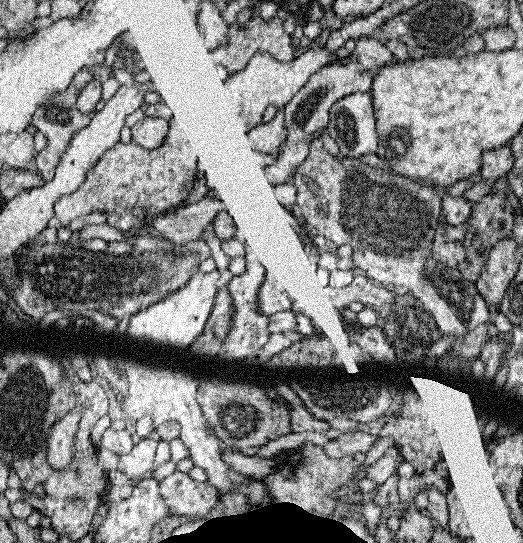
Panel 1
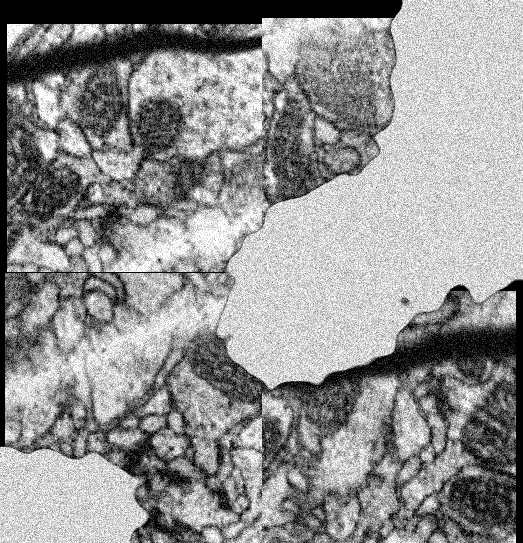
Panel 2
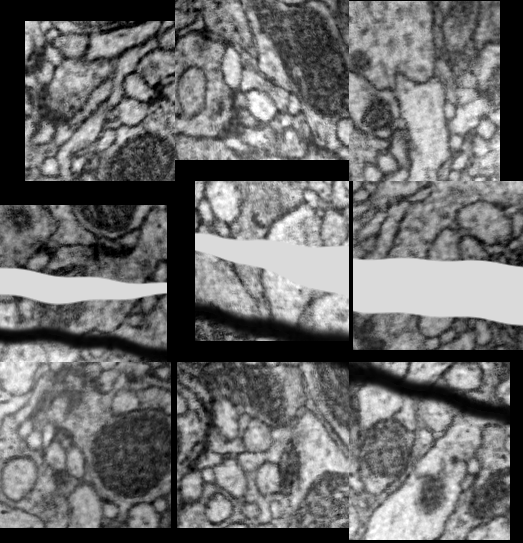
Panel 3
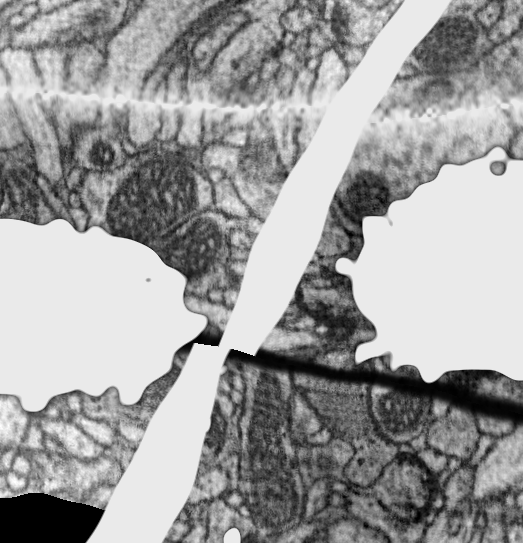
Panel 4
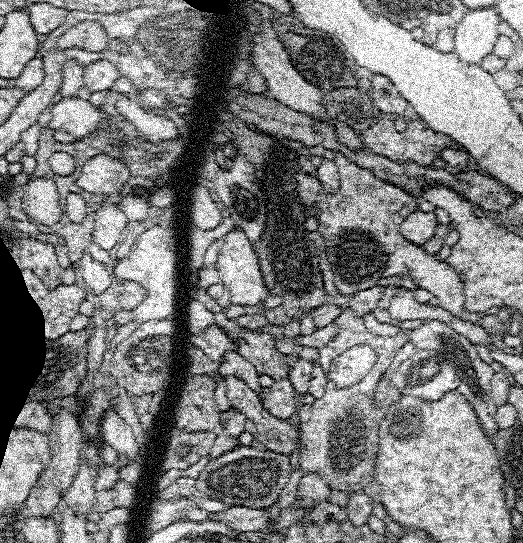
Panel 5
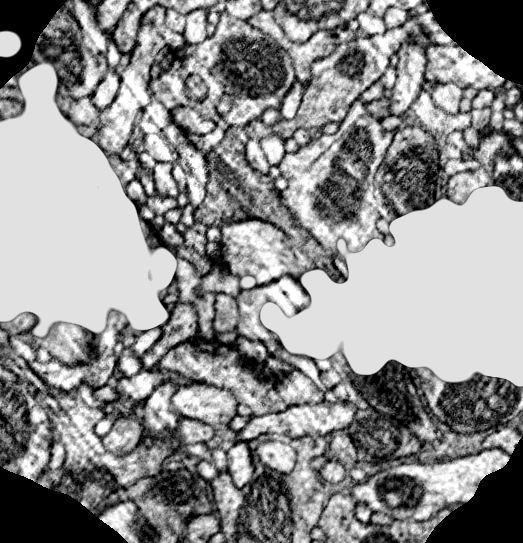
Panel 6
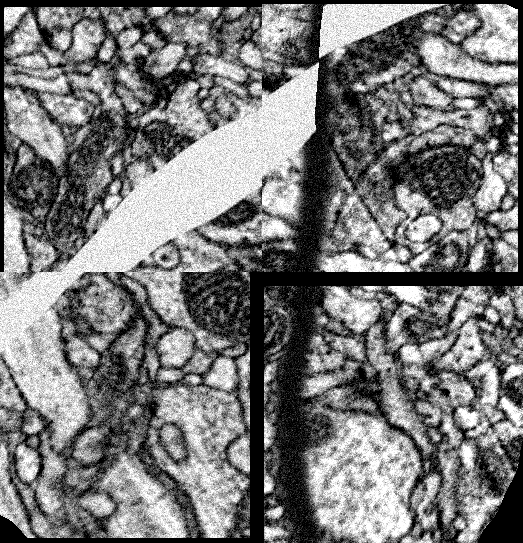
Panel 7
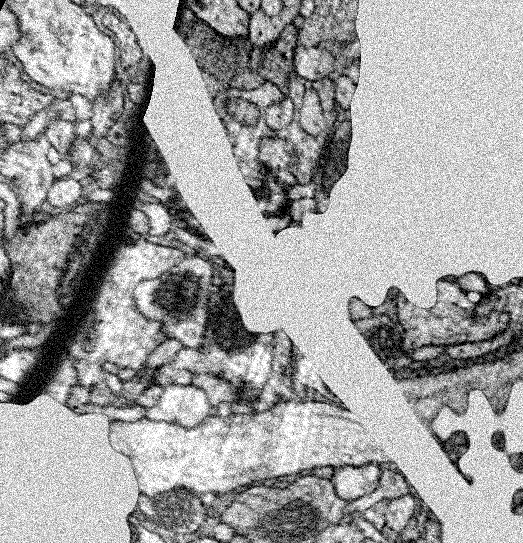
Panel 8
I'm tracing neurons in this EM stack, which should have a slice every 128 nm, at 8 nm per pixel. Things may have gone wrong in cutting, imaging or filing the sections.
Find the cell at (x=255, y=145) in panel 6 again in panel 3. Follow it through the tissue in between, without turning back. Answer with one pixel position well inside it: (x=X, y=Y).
(x=225, y=199)

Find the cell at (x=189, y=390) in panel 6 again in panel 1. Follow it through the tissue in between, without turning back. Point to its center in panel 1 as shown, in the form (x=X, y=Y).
(x=150, y=132)

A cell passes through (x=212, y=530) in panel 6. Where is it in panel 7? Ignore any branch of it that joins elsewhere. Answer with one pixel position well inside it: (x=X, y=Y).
(x=5, y=393)

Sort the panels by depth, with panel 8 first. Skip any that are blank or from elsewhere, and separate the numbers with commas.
8, 2, 4, 7, 5, 1, 3, 6

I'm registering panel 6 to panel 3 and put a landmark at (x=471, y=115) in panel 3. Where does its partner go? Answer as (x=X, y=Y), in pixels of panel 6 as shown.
(x=43, y=386)

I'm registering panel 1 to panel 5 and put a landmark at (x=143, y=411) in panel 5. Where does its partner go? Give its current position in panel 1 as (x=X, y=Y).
(x=310, y=420)

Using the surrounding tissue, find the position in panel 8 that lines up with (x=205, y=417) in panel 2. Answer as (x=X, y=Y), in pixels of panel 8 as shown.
(x=36, y=259)

